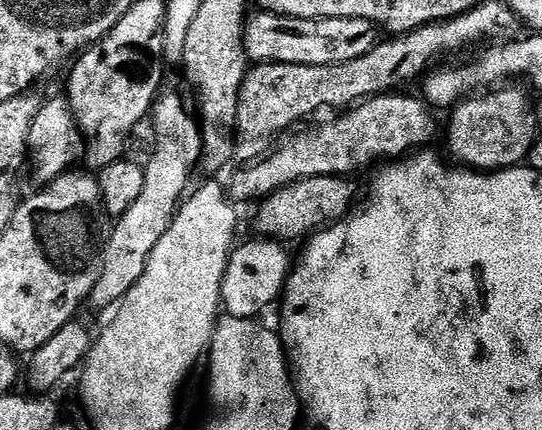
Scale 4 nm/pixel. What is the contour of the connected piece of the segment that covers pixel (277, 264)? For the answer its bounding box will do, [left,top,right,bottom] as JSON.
[220,238,290,320]

